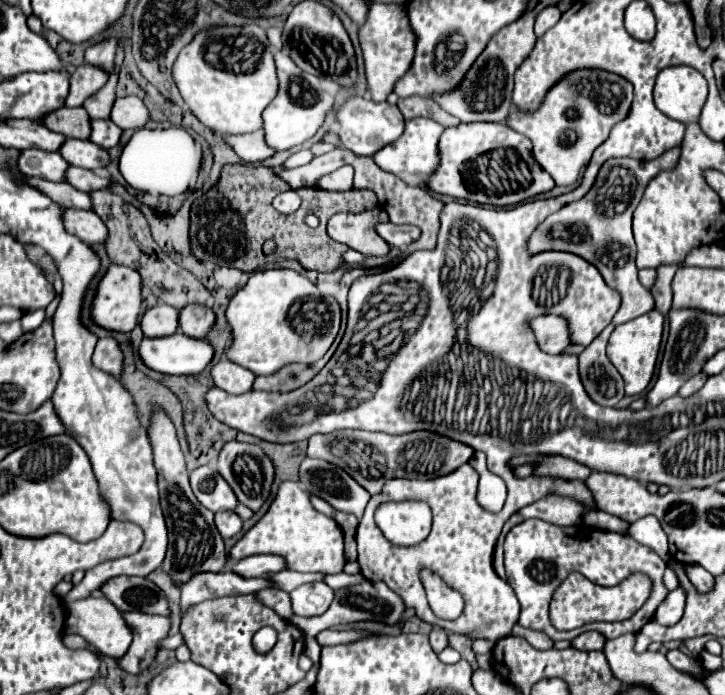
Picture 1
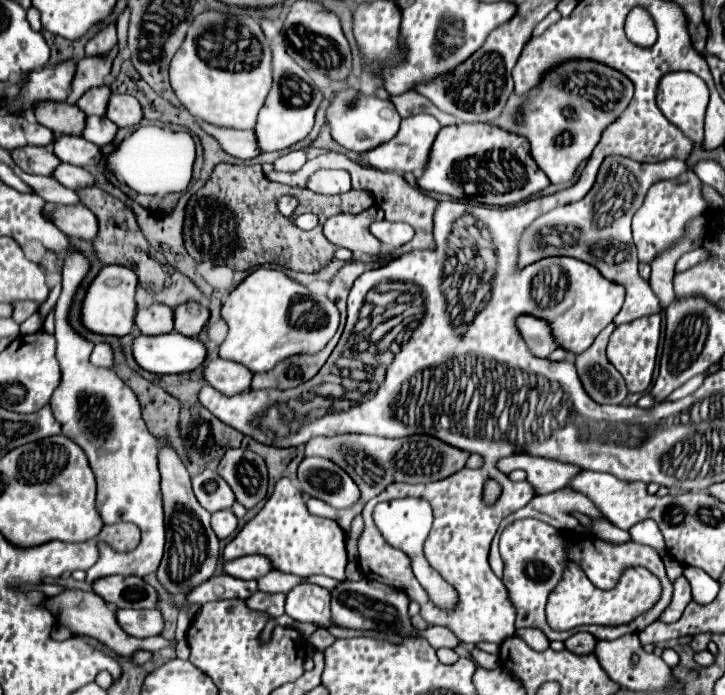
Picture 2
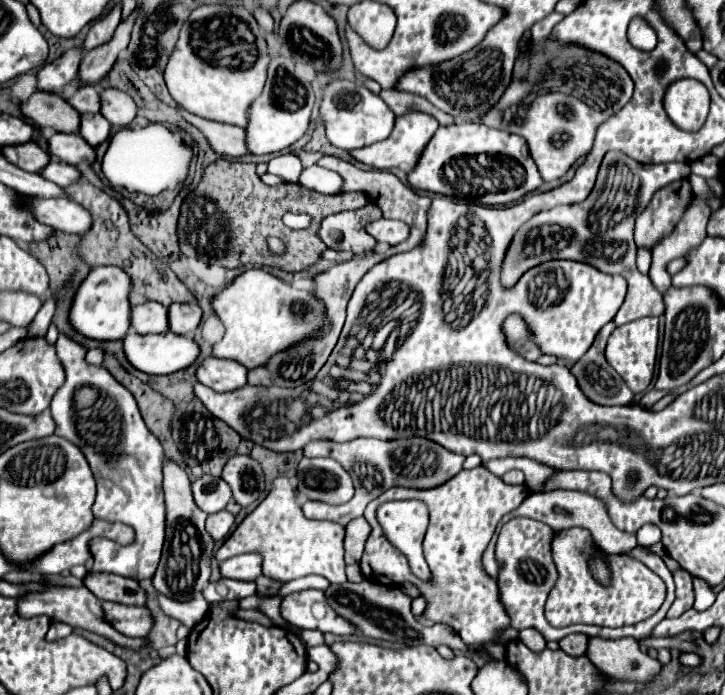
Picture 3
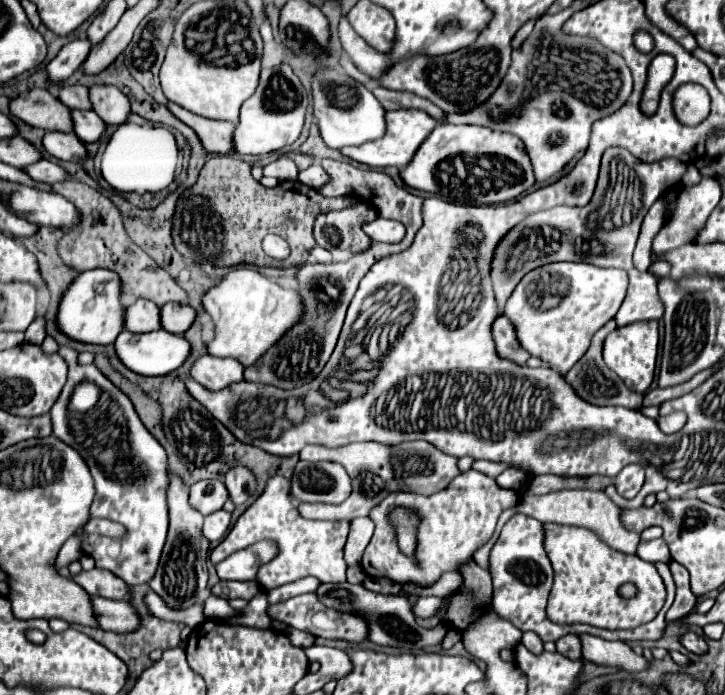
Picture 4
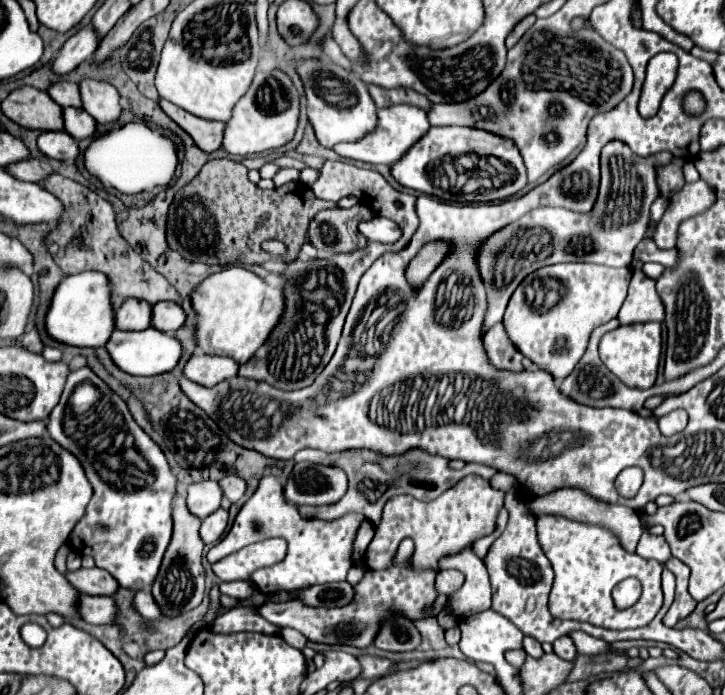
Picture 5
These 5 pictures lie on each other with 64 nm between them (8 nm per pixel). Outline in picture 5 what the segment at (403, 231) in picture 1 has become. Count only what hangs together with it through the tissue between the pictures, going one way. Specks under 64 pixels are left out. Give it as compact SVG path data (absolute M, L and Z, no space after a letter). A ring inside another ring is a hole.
M374 216L368 222L360 222L358 230L372 242L396 242L400 238L400 226L388 218Z

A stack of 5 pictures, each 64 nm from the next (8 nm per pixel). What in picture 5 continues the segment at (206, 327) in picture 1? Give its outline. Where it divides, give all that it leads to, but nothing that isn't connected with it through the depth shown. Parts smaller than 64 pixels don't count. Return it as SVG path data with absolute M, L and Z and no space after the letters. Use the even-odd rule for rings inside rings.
M160 302L152 306L152 326L160 332L176 334L178 328L182 328L186 322L186 312L176 302Z

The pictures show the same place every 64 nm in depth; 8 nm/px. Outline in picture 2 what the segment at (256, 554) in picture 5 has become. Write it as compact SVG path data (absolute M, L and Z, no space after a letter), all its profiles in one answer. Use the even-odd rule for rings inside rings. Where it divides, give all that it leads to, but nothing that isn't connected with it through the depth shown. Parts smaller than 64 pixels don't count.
M252 554L252 556L244 556L244 558L236 558L232 562L226 562L224 570L226 570L226 574L238 576L242 580L252 580L252 578L258 580L264 574L272 572L274 568L272 568L272 562L268 558Z

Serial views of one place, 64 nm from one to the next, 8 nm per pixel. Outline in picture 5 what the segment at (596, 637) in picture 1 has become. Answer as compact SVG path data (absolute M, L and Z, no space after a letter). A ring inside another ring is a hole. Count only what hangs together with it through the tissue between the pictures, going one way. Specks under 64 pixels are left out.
M564 636L564 638L560 638L560 640L556 640L554 642L554 652L560 656L560 658L564 658L564 660L576 660L576 646L574 646L574 642L572 642L572 638L570 636Z

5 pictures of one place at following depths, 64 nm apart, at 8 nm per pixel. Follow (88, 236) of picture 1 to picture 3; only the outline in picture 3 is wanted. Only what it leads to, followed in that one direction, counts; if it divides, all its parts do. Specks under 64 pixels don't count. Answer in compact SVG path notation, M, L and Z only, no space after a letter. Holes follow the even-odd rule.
M32 198L32 200L34 200L32 210L36 212L36 220L52 226L54 230L82 236L84 232L88 232L88 228L92 228L90 212L84 206L76 204L74 200L66 198L52 198L52 200Z

